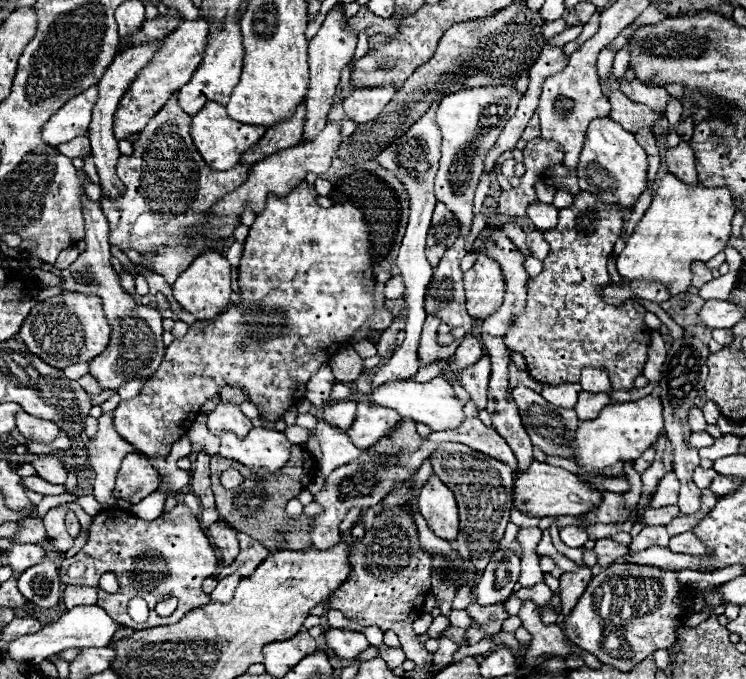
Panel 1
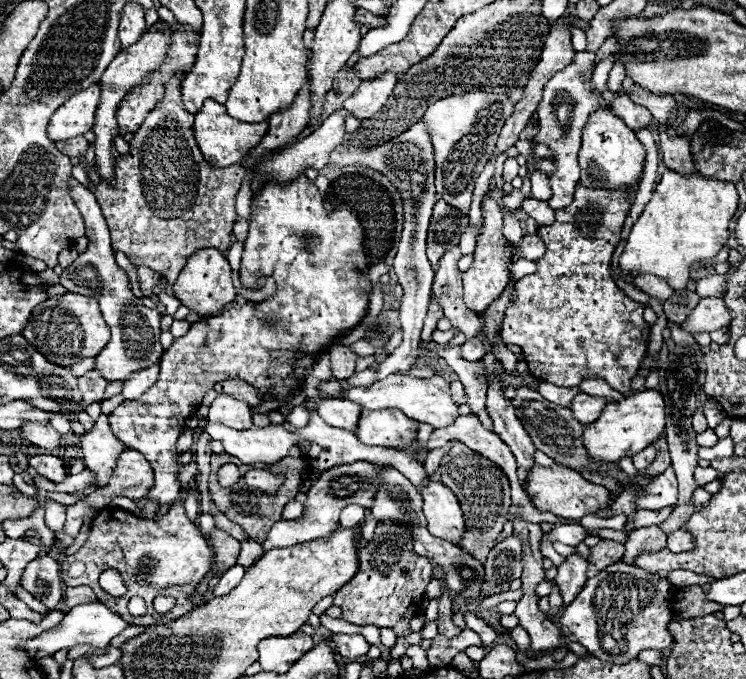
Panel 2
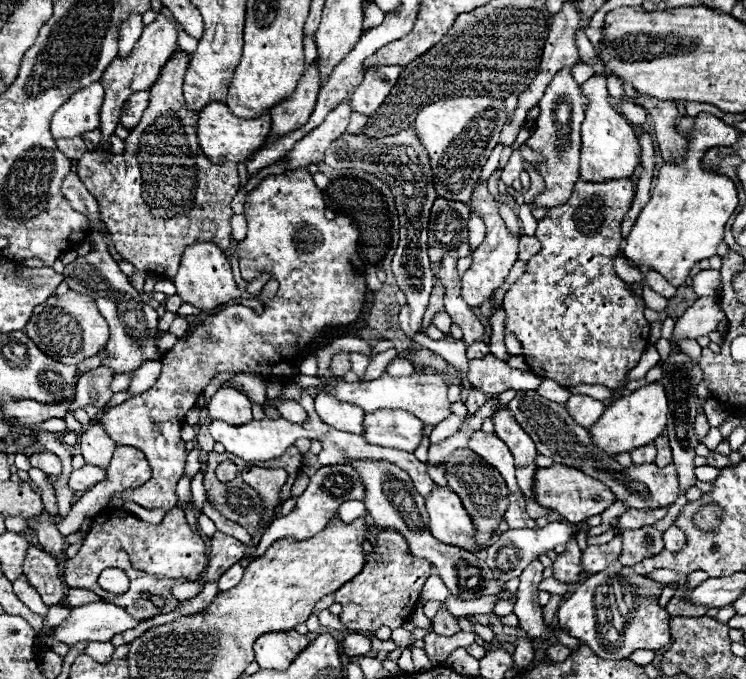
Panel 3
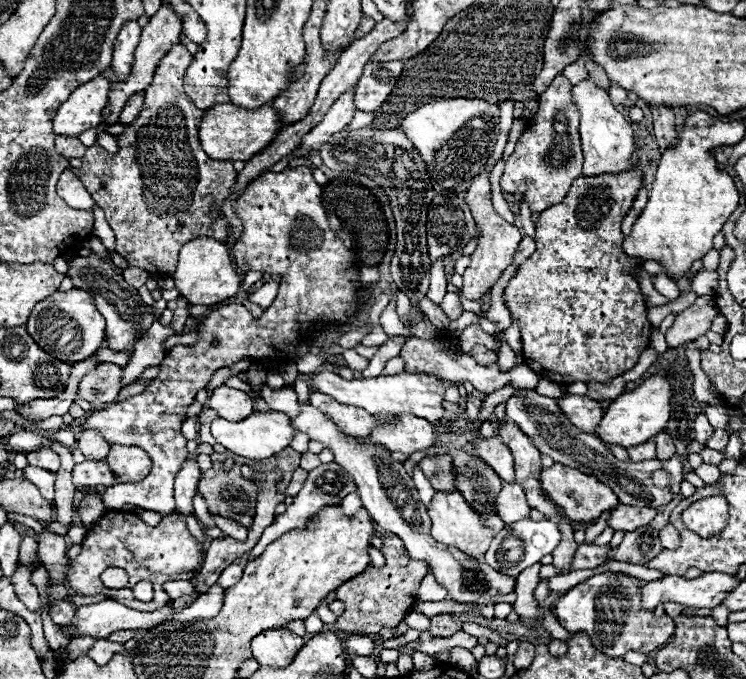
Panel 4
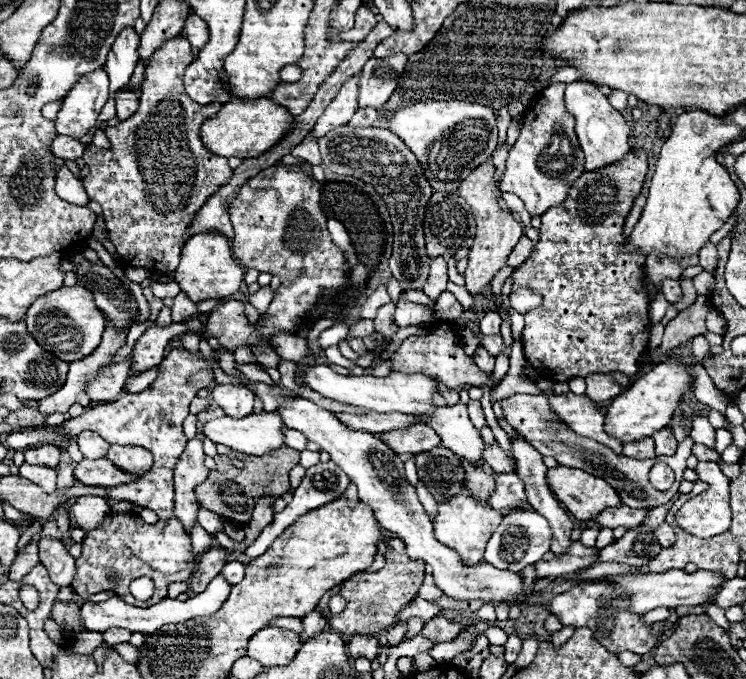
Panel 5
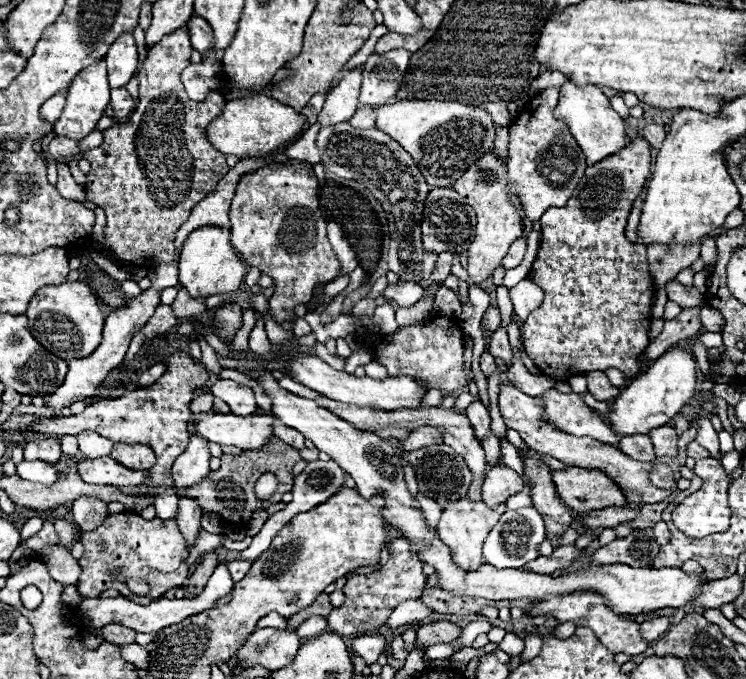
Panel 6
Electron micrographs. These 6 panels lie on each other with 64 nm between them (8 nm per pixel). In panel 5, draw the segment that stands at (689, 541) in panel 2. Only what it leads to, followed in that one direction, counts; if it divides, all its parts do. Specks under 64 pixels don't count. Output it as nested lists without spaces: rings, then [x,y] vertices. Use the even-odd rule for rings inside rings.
[[[666,522],[656,530],[656,538],[658,538],[658,542],[662,546],[672,546],[676,542],[676,534],[674,534],[674,530]]]

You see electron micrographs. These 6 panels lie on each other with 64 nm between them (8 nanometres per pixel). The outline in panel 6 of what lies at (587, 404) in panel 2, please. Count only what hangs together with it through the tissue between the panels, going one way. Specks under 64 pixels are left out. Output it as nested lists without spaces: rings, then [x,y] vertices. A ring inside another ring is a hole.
[[[548,390],[542,394],[542,398],[546,404],[546,422],[572,436],[590,436],[598,442],[618,448],[620,438],[608,428],[596,410],[586,406],[580,394],[560,394],[556,390]]]

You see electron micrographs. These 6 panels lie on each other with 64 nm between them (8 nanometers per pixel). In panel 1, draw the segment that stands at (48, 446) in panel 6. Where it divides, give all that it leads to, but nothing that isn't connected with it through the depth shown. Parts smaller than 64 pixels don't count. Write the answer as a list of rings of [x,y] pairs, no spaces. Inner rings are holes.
[[[38,456],[32,462],[32,466],[36,468],[38,476],[50,484],[64,484],[66,482],[66,470],[54,456]]]

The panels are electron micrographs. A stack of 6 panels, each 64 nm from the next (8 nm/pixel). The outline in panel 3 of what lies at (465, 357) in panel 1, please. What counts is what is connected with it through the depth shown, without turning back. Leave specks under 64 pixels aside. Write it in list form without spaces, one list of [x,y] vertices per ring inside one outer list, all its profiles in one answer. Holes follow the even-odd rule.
[[[474,342],[470,348],[466,348],[466,356],[468,360],[474,360],[474,358],[484,358],[486,354],[490,354],[488,346],[484,342]]]

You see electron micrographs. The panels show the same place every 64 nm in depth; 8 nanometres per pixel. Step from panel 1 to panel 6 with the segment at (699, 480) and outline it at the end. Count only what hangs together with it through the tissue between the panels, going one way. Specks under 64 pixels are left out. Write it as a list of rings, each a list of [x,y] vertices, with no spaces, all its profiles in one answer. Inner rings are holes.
[[[704,458],[696,462],[696,476],[702,478],[702,488],[688,496],[682,504],[672,512],[672,522],[678,530],[682,530],[690,538],[706,538],[710,534],[718,534],[728,530],[730,526],[730,508],[728,508],[728,476],[722,464],[714,458]]]

